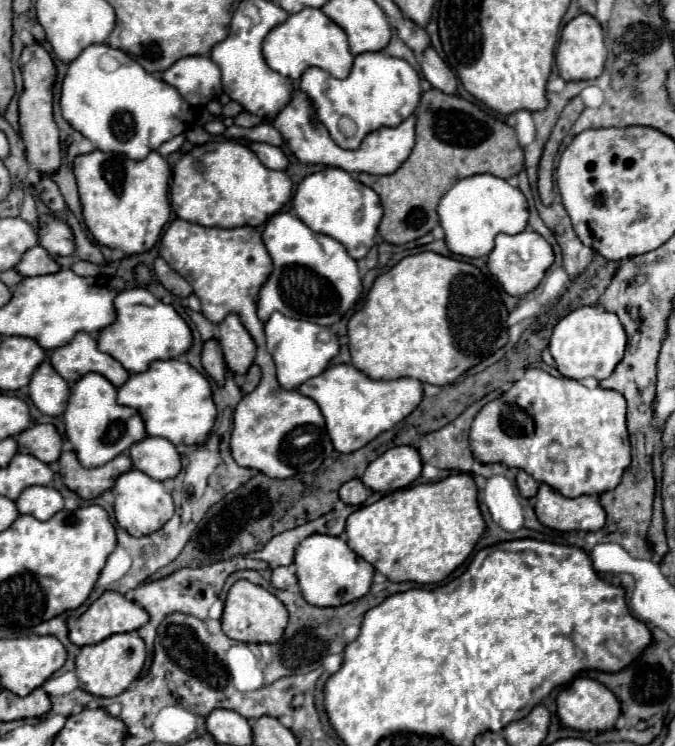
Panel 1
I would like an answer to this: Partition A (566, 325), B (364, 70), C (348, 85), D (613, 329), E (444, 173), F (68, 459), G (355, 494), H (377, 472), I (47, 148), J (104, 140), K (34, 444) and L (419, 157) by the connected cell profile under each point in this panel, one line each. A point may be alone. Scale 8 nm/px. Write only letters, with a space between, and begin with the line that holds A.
A D
B C
E L
F
G
H
I
J
K

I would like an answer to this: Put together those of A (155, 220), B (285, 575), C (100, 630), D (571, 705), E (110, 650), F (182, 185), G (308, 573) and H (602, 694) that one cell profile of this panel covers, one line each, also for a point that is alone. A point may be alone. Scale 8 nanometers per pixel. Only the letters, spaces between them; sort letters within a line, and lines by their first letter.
A
B
C
D H
E
F
G

